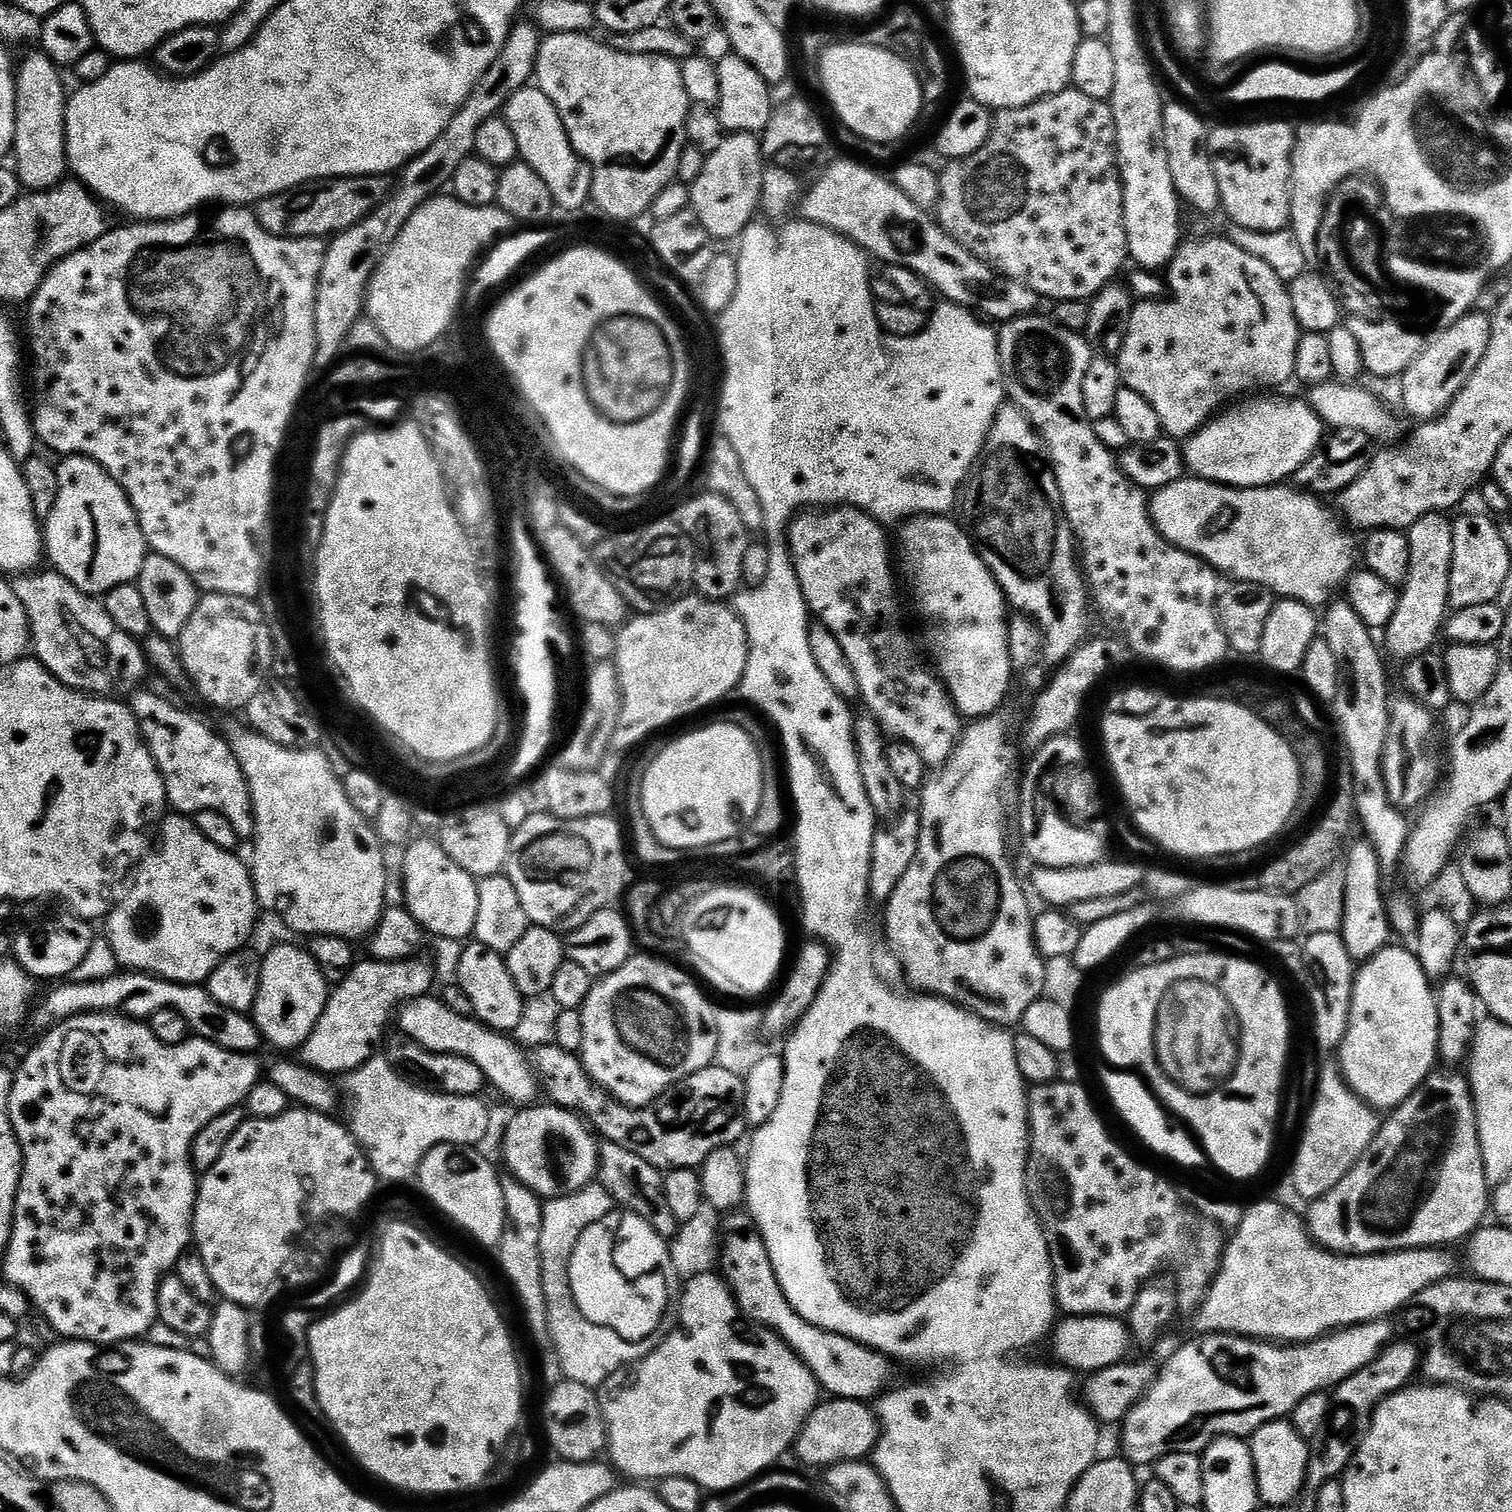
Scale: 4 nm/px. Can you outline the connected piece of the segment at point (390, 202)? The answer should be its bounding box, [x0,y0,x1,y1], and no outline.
[316,19,542,365]

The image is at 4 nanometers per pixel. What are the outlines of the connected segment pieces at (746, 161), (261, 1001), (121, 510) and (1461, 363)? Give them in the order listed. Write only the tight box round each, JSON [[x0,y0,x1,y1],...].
[[690,132,764,241],[250,942,330,1050],[43,456,150,598],[1399,311,1492,422]]

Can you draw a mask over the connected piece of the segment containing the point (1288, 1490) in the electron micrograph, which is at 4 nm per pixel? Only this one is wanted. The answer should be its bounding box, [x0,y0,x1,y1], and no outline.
[1250,1418,1309,1510]

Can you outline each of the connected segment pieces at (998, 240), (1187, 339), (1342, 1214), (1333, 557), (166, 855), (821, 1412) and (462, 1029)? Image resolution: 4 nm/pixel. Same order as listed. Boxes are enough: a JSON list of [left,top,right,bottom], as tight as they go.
[[938,86,1130,302],[1118,235,1302,442],[1306,1070,1490,1254],[1151,478,1358,606],[106,815,261,985],[794,1399,882,1470],[398,995,542,1106]]

